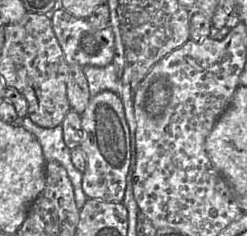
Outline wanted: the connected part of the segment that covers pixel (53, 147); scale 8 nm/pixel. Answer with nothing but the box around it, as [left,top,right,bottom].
[16,116,88,209]

